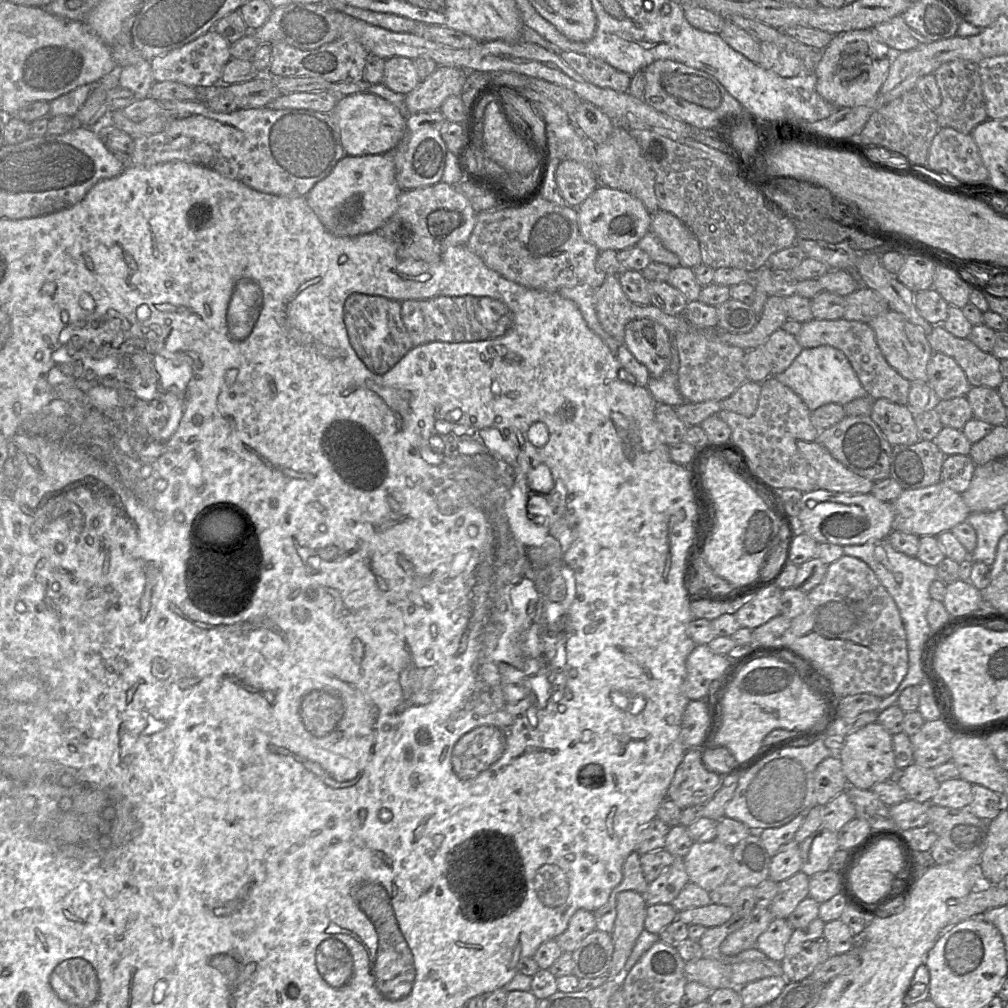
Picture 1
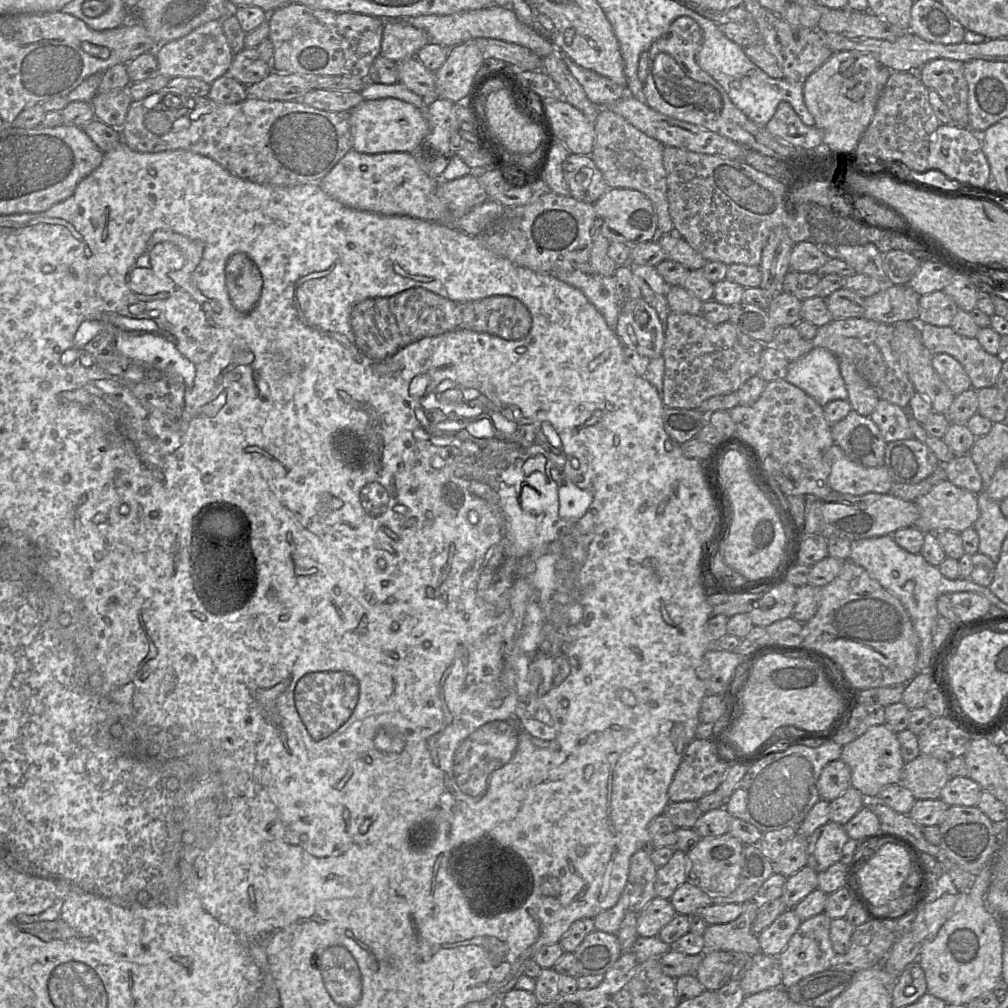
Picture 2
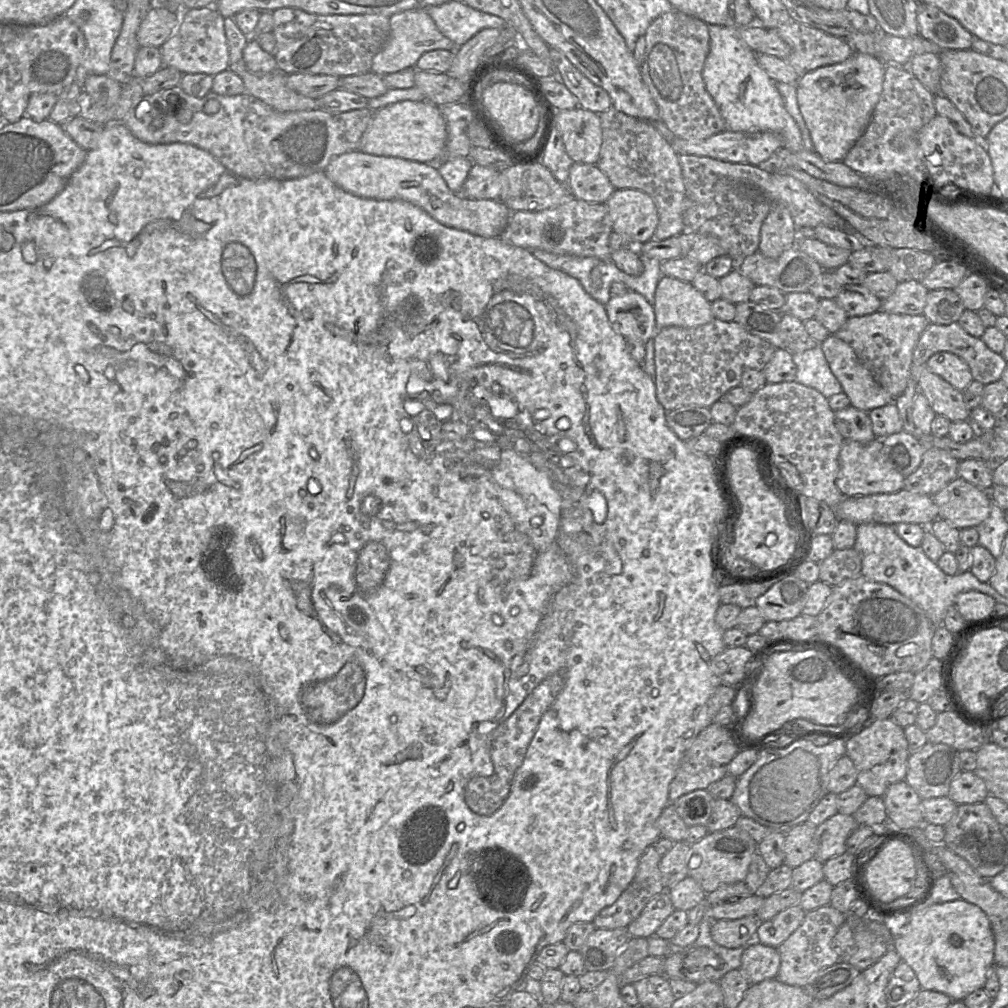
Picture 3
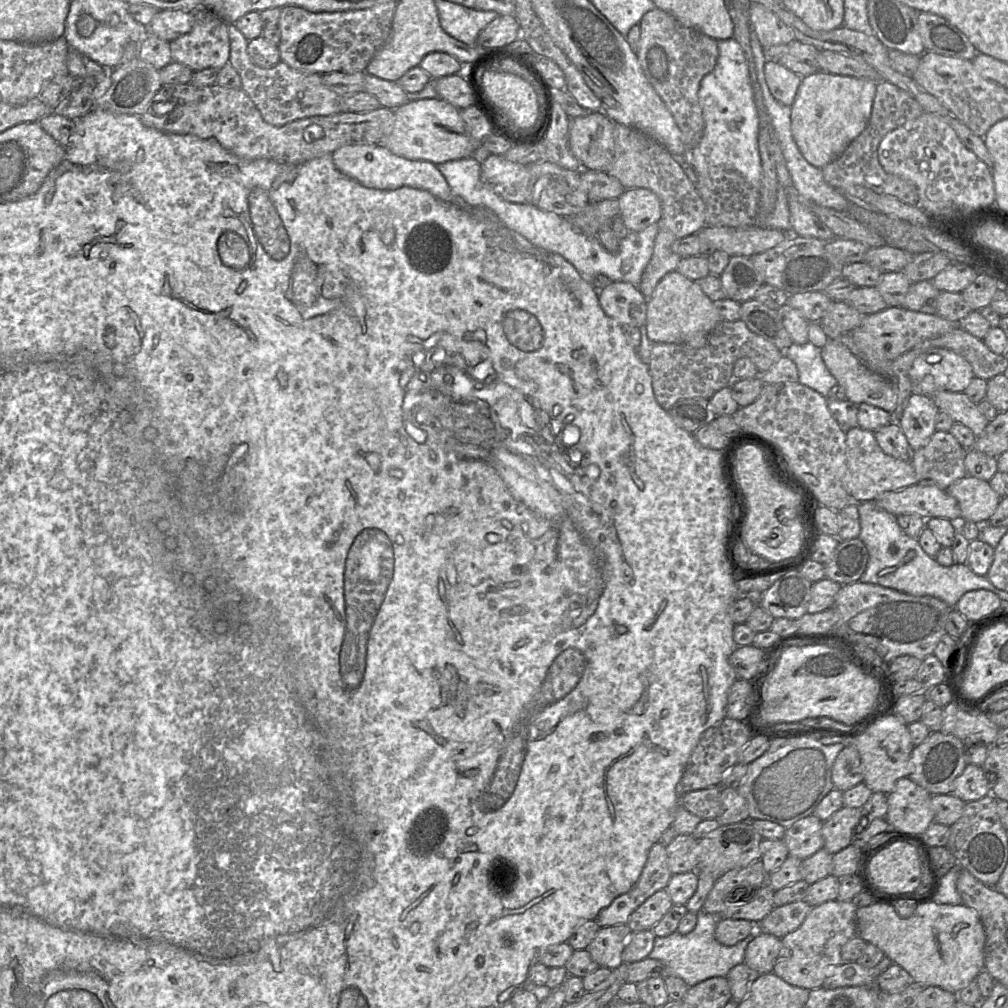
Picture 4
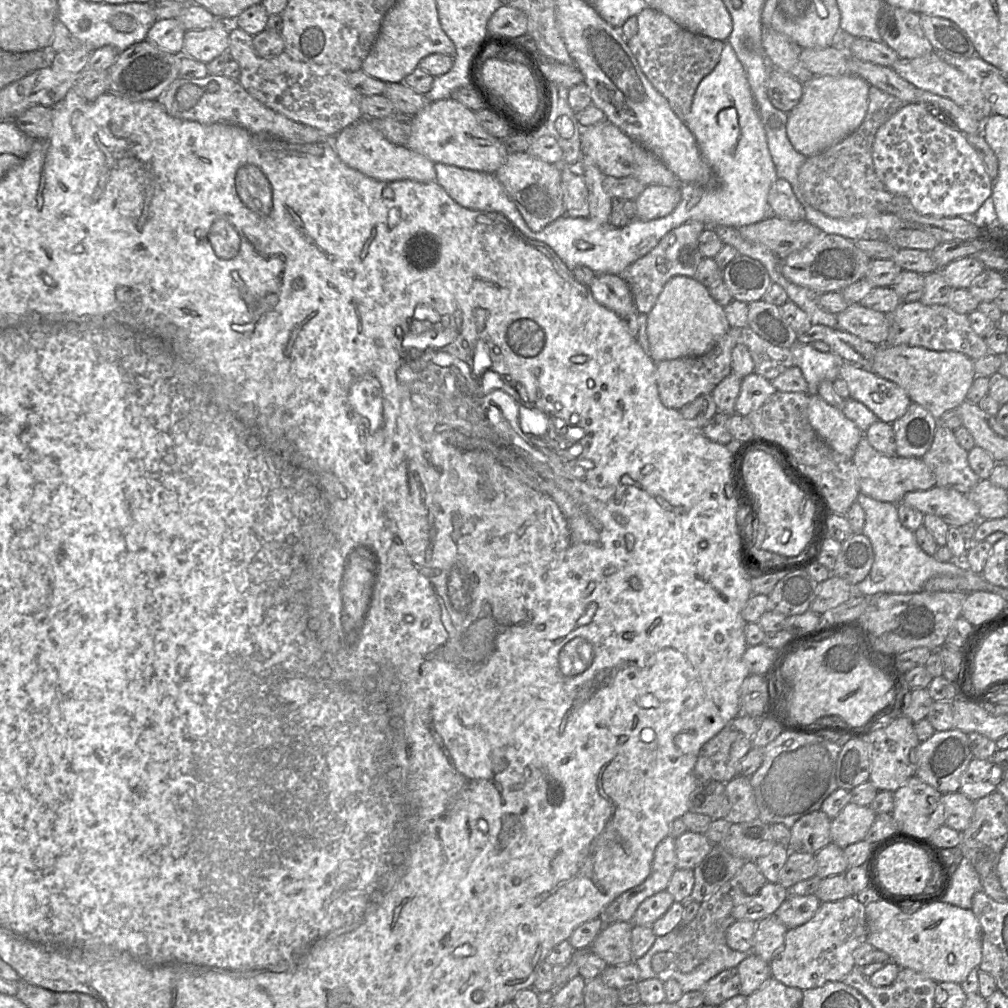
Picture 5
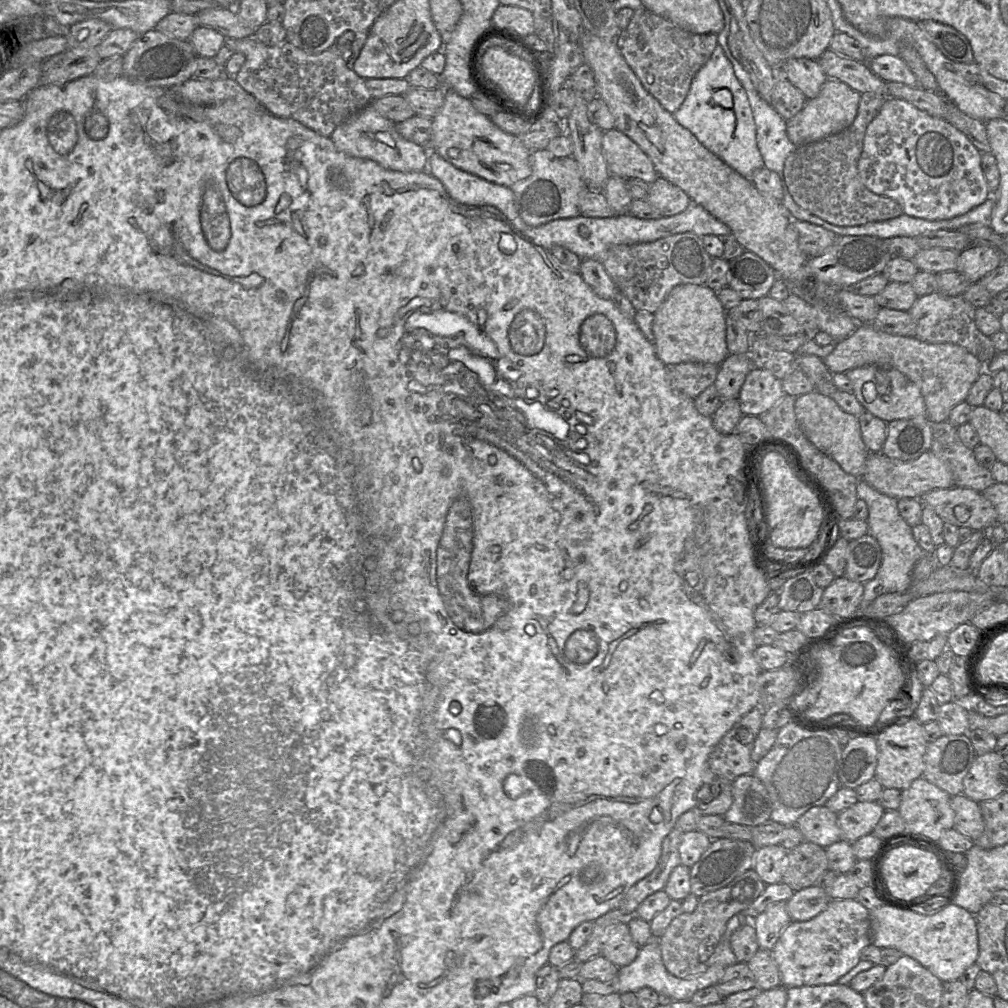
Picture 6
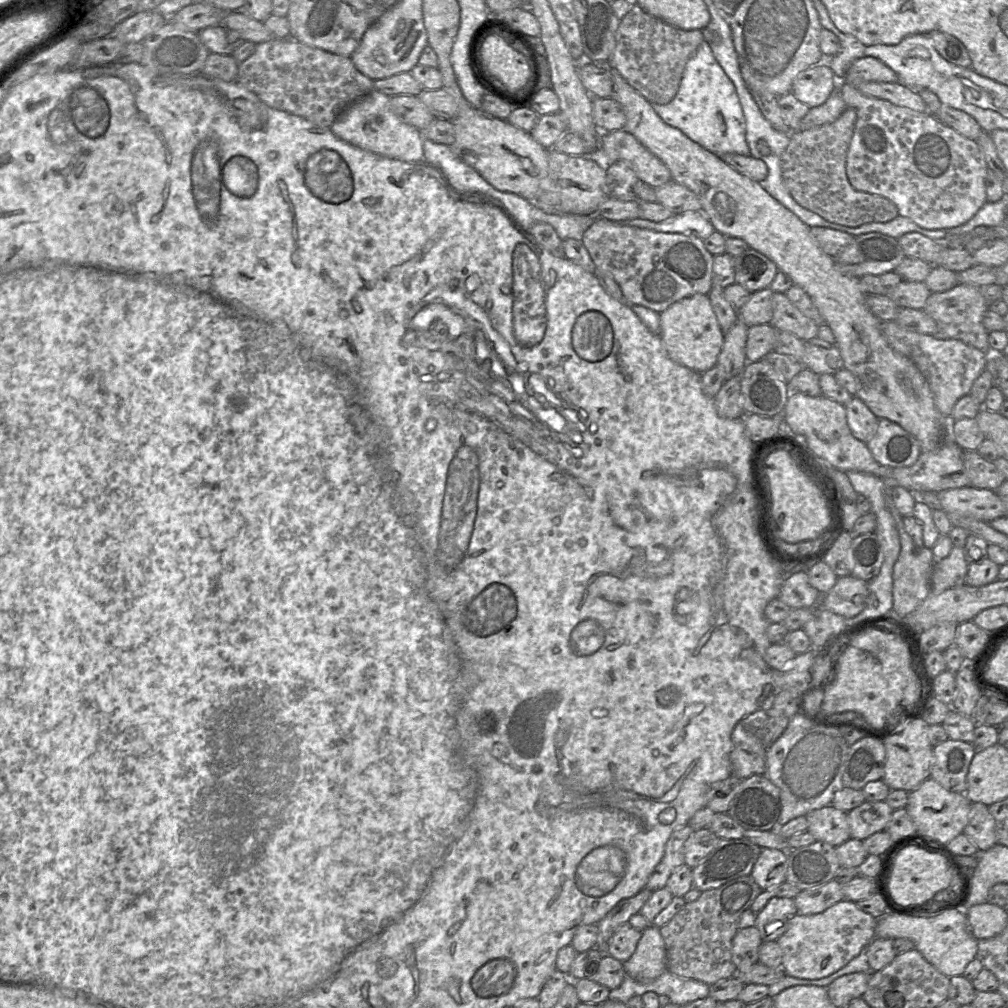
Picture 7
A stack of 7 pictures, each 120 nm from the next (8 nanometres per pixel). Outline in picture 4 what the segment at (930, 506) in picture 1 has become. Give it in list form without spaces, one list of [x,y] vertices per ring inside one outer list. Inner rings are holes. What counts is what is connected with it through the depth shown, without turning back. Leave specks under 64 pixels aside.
[[[968,475],[952,483],[945,491],[957,500],[961,520],[977,524],[986,524],[1002,499],[988,481]]]

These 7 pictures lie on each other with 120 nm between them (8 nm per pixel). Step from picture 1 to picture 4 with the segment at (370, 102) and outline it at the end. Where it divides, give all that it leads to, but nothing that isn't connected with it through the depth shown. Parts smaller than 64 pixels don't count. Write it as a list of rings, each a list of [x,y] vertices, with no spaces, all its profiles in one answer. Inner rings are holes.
[[[439,97],[412,100],[392,110],[393,130],[378,144],[383,145],[393,154],[409,160],[429,161],[436,166],[475,155],[476,149],[468,135],[460,110],[445,100]]]

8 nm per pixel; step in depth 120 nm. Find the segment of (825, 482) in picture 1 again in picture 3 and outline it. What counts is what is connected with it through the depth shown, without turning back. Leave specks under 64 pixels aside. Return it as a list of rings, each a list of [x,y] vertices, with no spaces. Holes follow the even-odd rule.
[[[844,439],[839,453],[839,472],[836,486],[844,497],[895,493],[904,489],[905,477],[889,463],[882,446],[882,439],[869,443]]]

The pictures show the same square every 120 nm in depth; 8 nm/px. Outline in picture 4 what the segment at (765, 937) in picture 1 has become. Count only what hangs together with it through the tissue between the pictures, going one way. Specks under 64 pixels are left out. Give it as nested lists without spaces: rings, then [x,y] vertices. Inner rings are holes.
[[[805,901],[774,907],[760,924],[756,924],[756,931],[763,931],[782,939],[801,926],[812,908]]]

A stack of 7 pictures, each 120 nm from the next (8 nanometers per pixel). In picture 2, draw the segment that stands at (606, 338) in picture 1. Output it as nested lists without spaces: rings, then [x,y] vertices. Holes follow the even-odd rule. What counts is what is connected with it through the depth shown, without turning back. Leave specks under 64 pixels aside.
[[[580,270],[551,272],[559,280],[581,290],[603,315],[610,329],[616,330],[622,304],[617,298],[614,275],[588,274]]]

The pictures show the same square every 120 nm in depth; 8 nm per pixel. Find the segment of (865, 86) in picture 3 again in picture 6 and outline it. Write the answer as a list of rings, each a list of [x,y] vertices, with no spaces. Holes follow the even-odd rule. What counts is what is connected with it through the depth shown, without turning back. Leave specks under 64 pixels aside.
[[[828,78],[818,96],[807,99],[803,109],[787,120],[787,135],[797,147],[824,139],[847,129],[857,115],[861,94],[844,82]]]

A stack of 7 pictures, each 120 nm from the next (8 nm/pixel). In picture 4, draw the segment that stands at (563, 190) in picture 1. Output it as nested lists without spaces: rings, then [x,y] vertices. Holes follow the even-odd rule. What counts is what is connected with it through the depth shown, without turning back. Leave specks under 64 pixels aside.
[[[582,169],[579,173],[589,202],[618,199],[626,190],[607,172]]]

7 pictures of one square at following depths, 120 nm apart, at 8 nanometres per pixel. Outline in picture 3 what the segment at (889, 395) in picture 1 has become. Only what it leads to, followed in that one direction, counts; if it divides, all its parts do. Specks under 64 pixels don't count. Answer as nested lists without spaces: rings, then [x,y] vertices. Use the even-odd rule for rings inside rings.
[[[879,310],[866,316],[849,317],[846,323],[831,335],[843,340],[854,350],[863,365],[894,401],[909,383],[914,349],[929,324],[924,315],[891,314]]]

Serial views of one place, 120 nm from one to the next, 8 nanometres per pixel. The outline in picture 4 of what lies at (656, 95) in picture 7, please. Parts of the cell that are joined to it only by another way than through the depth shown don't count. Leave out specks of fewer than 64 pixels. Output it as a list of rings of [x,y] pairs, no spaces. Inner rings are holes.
[[[658,8],[646,12],[639,23],[641,36],[639,49],[636,53],[639,64],[647,79],[671,112],[681,131],[682,140],[689,156],[690,151],[699,144],[704,134],[705,122],[699,104],[698,91],[704,76],[710,73],[716,65],[719,56],[718,41],[695,29],[683,26],[674,16]]]

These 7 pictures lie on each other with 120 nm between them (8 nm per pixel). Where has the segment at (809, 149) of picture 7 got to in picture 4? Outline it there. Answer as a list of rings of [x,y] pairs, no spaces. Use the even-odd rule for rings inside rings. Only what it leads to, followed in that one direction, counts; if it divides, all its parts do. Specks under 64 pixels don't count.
[[[879,81],[866,128],[840,156],[821,168],[826,183],[836,190],[863,186],[878,194],[892,195],[906,204],[918,206],[918,189],[915,184],[886,172],[878,160],[878,147],[887,133],[917,118],[923,112],[922,106],[909,93],[891,82]]]

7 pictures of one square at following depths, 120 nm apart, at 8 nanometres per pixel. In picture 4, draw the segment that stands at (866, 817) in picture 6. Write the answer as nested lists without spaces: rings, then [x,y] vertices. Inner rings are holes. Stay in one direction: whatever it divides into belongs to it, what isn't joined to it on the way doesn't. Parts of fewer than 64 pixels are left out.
[[[843,807],[823,823],[823,849],[830,854],[836,854],[852,845],[853,837],[863,822],[862,809]]]

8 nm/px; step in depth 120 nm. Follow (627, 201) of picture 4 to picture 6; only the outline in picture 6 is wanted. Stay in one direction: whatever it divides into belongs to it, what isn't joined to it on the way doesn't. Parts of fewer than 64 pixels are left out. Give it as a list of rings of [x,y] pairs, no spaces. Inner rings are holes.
[[[659,176],[650,184],[647,202],[663,217],[671,217],[685,211],[692,200],[681,188]]]

